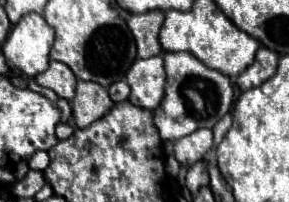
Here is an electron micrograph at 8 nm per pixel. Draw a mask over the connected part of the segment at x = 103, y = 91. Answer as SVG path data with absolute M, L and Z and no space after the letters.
M78 81L76 97L72 101L76 127L84 129L90 123L102 119L112 109L112 99L108 97L108 89L92 83L92 81Z

